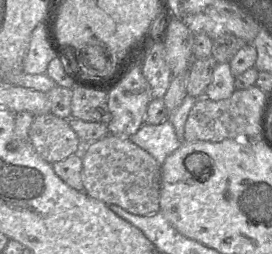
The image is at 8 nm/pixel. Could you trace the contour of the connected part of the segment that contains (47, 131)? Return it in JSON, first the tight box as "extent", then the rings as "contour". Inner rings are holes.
{"extent":[29,113,84,165],"contour":[[[51,113],[34,116],[29,129],[29,141],[37,154],[51,165],[80,153],[84,147],[68,119]]]}

